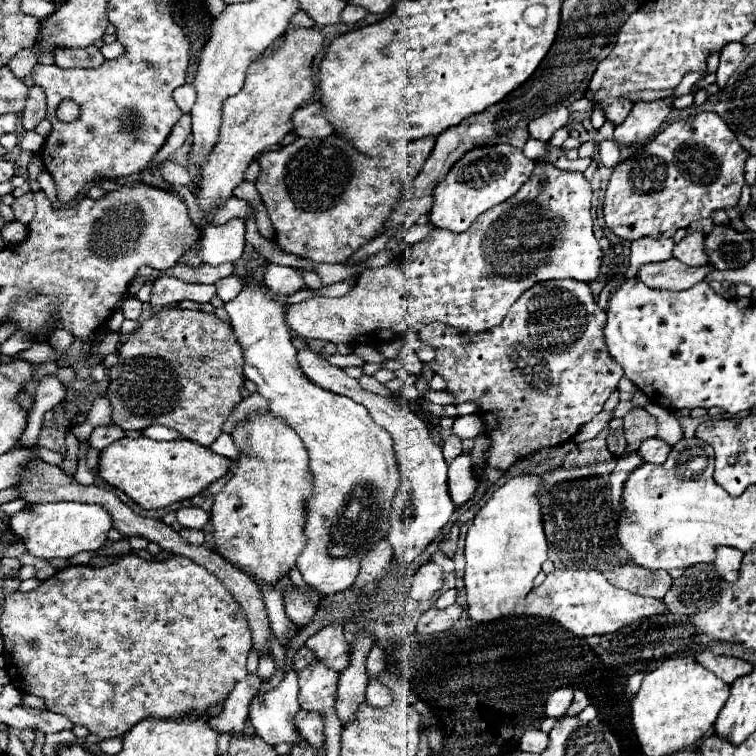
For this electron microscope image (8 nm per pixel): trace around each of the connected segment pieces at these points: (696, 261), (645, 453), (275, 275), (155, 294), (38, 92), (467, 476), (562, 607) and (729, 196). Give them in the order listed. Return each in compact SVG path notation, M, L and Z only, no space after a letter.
M691 232L681 242L675 244L673 256L687 266L703 266L707 264L707 254L703 250L703 232Z
M649 438L649 440L641 442L637 454L639 454L645 462L663 464L665 458L667 458L667 454L669 454L669 450L671 450L671 446L665 444L663 440L659 440L659 438Z
M269 264L265 268L265 284L275 294L291 295L304 287L303 276L299 270L279 264Z
M161 276L153 282L151 304L153 306L169 306L181 300L195 300L195 302L209 302L215 296L215 286L207 284L187 284L171 276Z
M31 86L27 106L23 110L23 128L33 130L47 114L47 102L45 102L45 92L41 86Z
M461 454L451 466L449 466L449 496L453 500L455 506L465 504L475 488L477 488L477 478L471 472L471 462L469 458L465 458L465 454Z
M553 570L545 582L529 592L523 604L517 604L513 614L529 614L551 618L575 636L603 636L625 626L637 626L653 616L669 614L667 604L657 598L643 598L629 590L615 588L599 570Z
M699 112L687 120L679 120L669 124L663 132L659 132L649 144L645 144L637 154L629 156L621 164L613 168L605 204L603 204L603 218L609 230L621 240L637 240L641 236L659 236L671 238L677 228L687 228L693 220L709 218L713 210L735 206L743 180L743 166L749 152L741 148L735 134L729 126L717 116L717 112Z

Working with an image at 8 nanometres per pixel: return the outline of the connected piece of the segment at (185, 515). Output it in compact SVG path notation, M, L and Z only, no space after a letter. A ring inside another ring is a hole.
M181 508L181 510L177 510L177 522L183 528L203 530L203 526L209 522L209 514L201 508Z

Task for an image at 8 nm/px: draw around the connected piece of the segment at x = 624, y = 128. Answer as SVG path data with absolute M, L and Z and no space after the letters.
M661 100L655 102L637 102L631 110L631 114L625 118L623 124L615 126L613 140L621 146L641 144L653 136L653 132L665 122L667 114L671 110L671 104L665 104Z

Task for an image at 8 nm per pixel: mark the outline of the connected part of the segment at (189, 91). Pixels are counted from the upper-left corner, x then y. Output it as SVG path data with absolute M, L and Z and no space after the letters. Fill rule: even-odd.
M183 84L173 92L173 98L175 98L177 106L181 108L181 112L189 112L195 102L195 88L191 84Z

